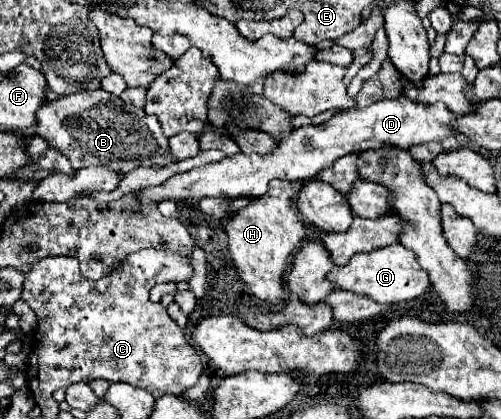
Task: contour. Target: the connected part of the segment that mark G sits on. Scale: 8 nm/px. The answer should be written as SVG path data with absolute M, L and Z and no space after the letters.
M401 242L389 244L375 252L357 254L355 260L351 260L349 264L335 266L327 278L331 282L335 282L341 290L351 290L351 292L369 296L381 304L407 302L407 300L421 296L429 288L427 272L419 266L419 262L415 260L415 254L411 250L407 250Z

